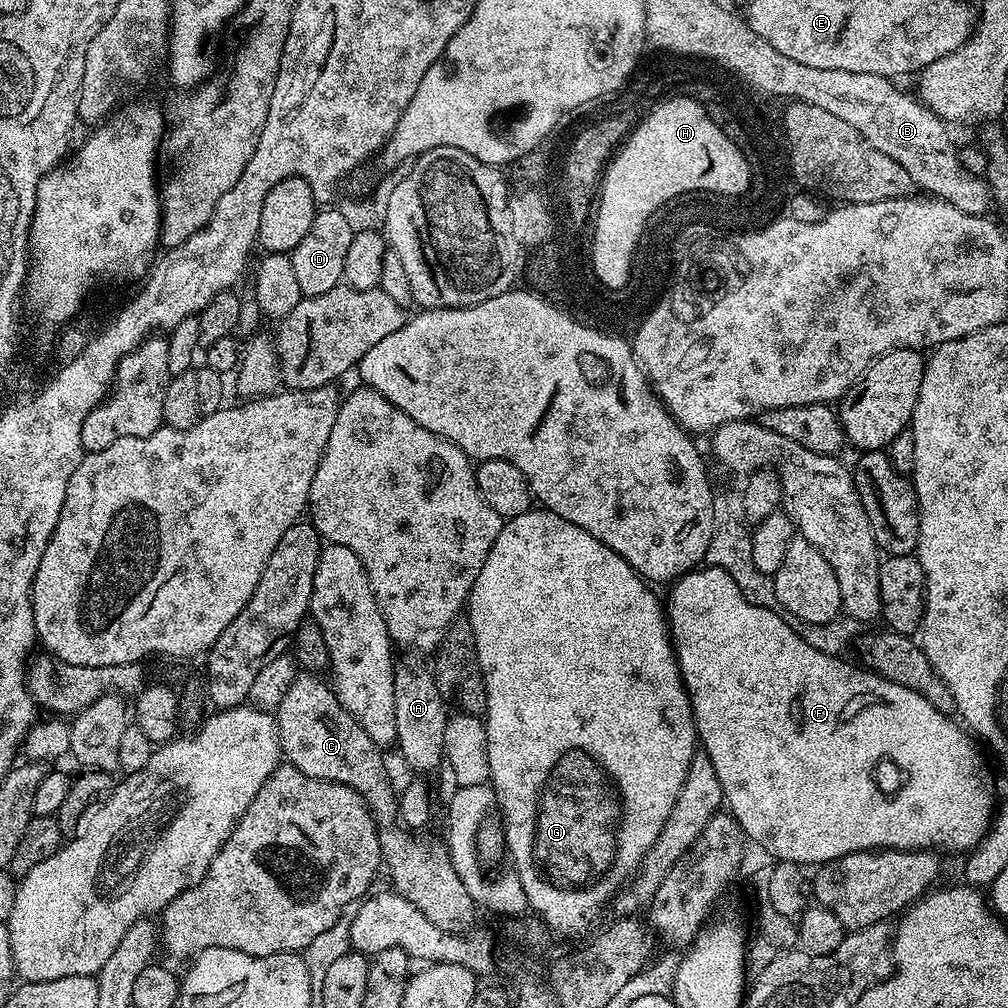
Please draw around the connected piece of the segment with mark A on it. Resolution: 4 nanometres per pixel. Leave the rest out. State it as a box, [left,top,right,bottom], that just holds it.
[394,667,449,773]

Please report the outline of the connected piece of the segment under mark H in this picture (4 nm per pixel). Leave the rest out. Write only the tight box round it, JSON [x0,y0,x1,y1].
[590,101,744,289]

